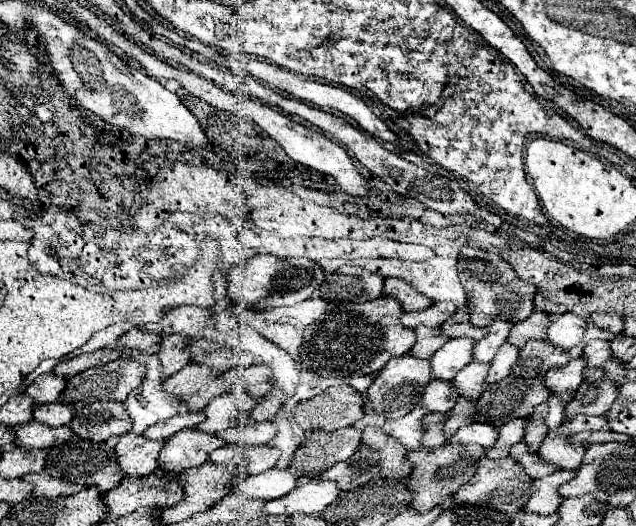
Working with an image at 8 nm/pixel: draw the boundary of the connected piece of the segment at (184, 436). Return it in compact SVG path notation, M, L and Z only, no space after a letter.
M184 429L170 437L160 451L160 469L170 473L182 473L190 467L200 467L208 453L222 447L224 441L210 433L200 433L196 429Z

